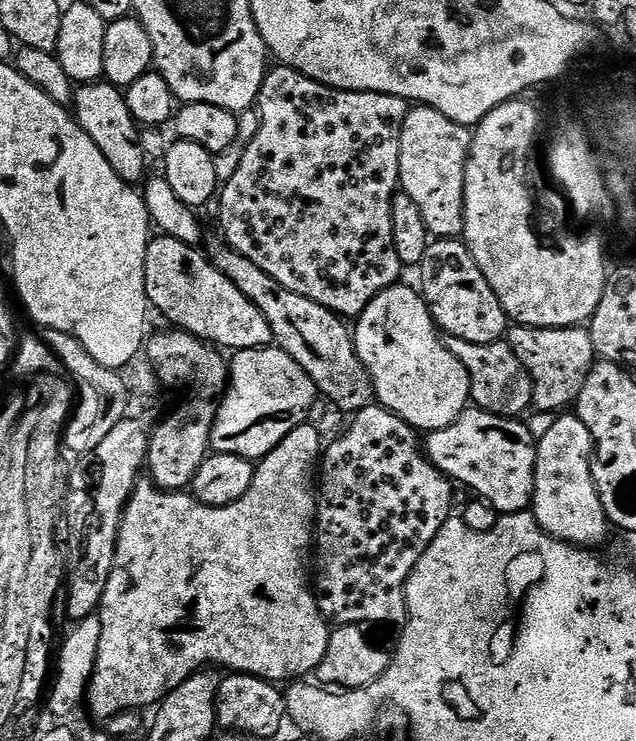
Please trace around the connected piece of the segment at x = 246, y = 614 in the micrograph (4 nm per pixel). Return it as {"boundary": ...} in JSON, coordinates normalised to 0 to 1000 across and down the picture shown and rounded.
{"boundary":[[[480,570],[456,580],[456,586],[450,586],[450,591],[443,591],[443,596],[437,596],[437,602],[431,602],[431,607],[425,607],[425,613],[418,613],[415,619],[401,628],[403,638],[393,650],[393,661],[387,661],[387,667],[381,667],[374,677],[362,677],[362,683],[338,686],[314,680],[307,669],[294,663],[261,664],[247,659],[233,645],[215,652],[204,677],[195,686],[179,748],[179,769],[173,769],[173,785],[167,785],[167,802],[160,802],[160,812],[154,822],[160,839],[160,862],[154,866],[154,888],[145,919],[138,922],[135,955],[140,955],[159,974],[168,974],[189,962],[233,954],[237,957],[250,951],[259,939],[286,926],[286,920],[297,918],[308,907],[322,906],[329,899],[357,904],[365,910],[385,907],[388,912],[409,912],[429,920],[465,920],[495,908],[506,888],[513,888],[519,852],[516,838],[500,823],[497,800],[487,787],[487,752],[494,745],[494,709],[500,679],[500,628],[505,621],[503,583],[491,570]]]}

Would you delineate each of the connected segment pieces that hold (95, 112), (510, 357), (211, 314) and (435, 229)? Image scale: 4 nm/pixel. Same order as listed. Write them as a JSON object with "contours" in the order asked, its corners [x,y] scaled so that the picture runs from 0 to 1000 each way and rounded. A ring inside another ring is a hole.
{"contours":[[[[168,111],[124,115],[116,124],[116,155],[129,175],[135,175],[154,202],[160,202],[167,219],[179,224],[186,240],[209,251],[219,250],[228,242],[226,200],[220,196],[222,174],[204,154],[190,120]]],[[[700,452],[697,460],[701,472],[708,472],[708,478],[714,478],[714,483],[726,489],[726,494],[733,494],[742,528],[741,544],[747,549],[756,551],[759,556],[800,564],[822,563],[838,549],[836,511],[827,494],[814,489],[814,478],[808,478],[800,464],[796,462],[747,464],[733,462],[733,456],[714,456],[706,452]]],[[[256,316],[234,323],[226,360],[234,412],[244,420],[247,416],[270,436],[266,439],[272,444],[297,448],[347,472],[365,470],[363,474],[373,476],[423,468],[429,455],[412,418],[314,337]]],[[[643,144],[632,170],[629,254],[657,277],[670,298],[673,317],[693,324],[728,320],[730,247],[733,219],[742,201],[742,178],[720,165],[708,165],[687,146]]]]}

